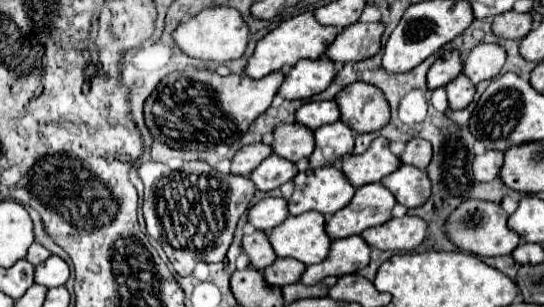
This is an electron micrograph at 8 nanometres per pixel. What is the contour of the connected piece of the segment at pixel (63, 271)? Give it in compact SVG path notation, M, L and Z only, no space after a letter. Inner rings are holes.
M49 256L43 264L35 266L35 282L45 288L63 286L69 278L69 266L59 256Z

